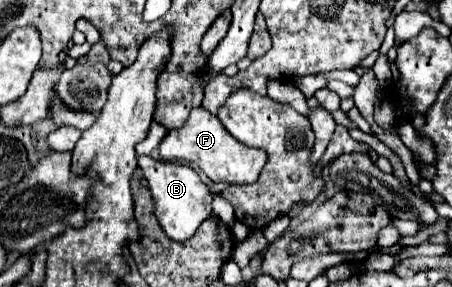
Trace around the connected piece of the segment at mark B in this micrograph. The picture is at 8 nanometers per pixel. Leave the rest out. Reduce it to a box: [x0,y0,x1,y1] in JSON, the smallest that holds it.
[137,156,211,242]

